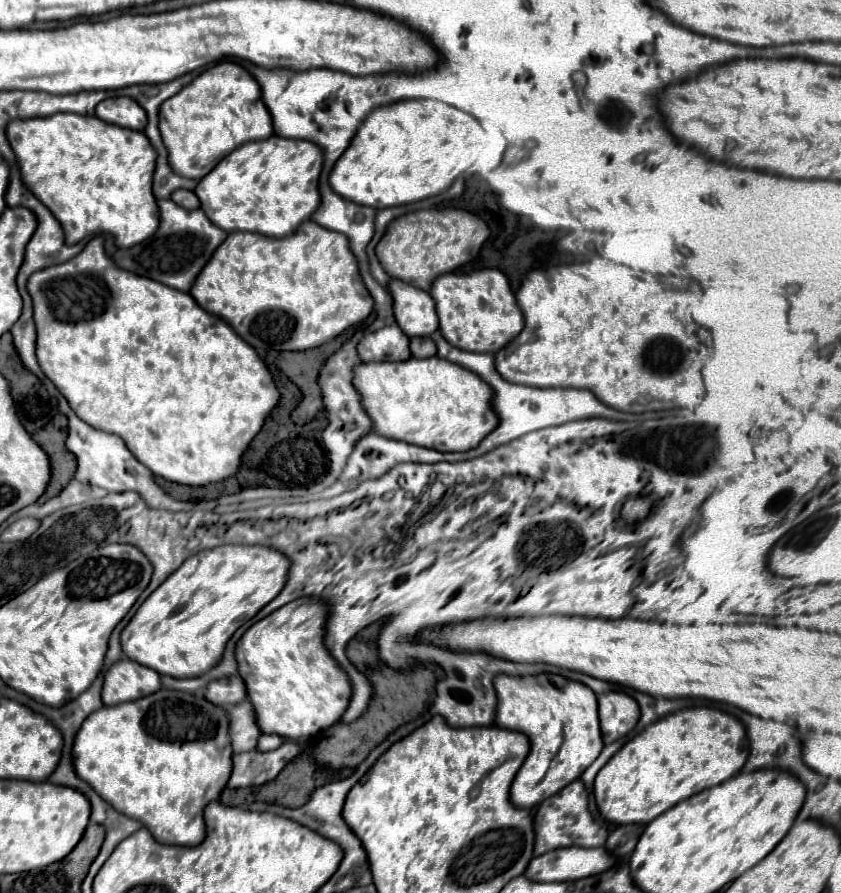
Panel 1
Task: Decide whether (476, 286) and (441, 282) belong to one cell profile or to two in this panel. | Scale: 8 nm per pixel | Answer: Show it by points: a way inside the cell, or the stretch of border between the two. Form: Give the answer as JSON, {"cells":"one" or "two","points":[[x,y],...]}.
{"cells":"one","points":[[459,279]]}

